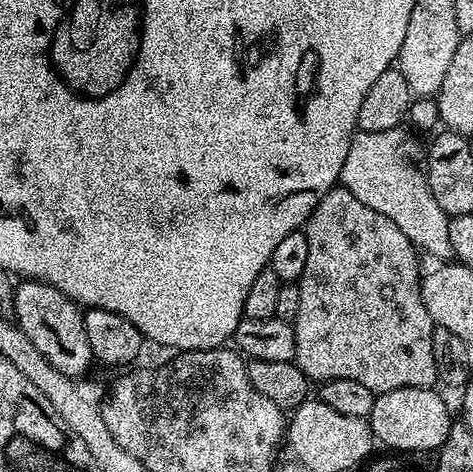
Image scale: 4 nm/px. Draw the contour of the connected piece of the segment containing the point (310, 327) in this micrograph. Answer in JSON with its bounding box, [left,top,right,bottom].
[293,184,439,396]

